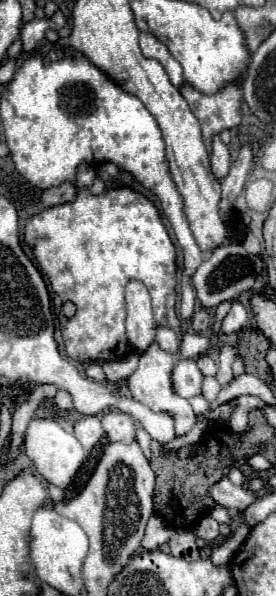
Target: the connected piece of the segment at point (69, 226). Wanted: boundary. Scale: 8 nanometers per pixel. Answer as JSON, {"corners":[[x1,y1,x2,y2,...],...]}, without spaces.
{"corners":[[120,186,106,190,100,196,90,194,88,188,80,190,74,202,46,208,34,214,26,228,24,240,32,248,38,266,46,272,56,296,60,302,74,302,76,314,62,324,62,338,66,346,66,354,76,360,124,360,134,354,124,330,126,306,124,306,124,286,130,280,140,280,148,286,152,296,154,320,158,326,168,326,180,336,180,320,176,316,176,248,162,224,158,208,140,192]]}

